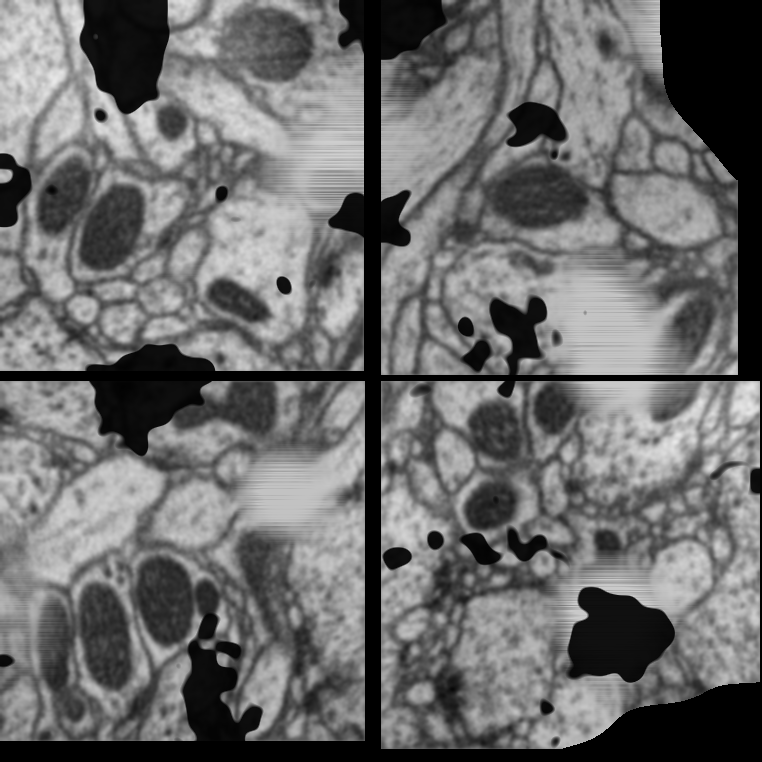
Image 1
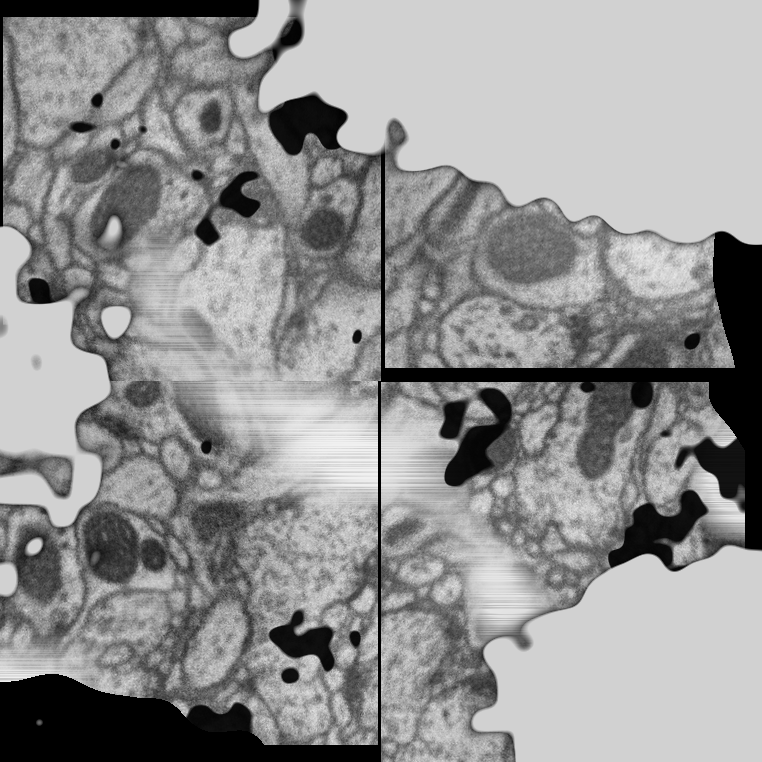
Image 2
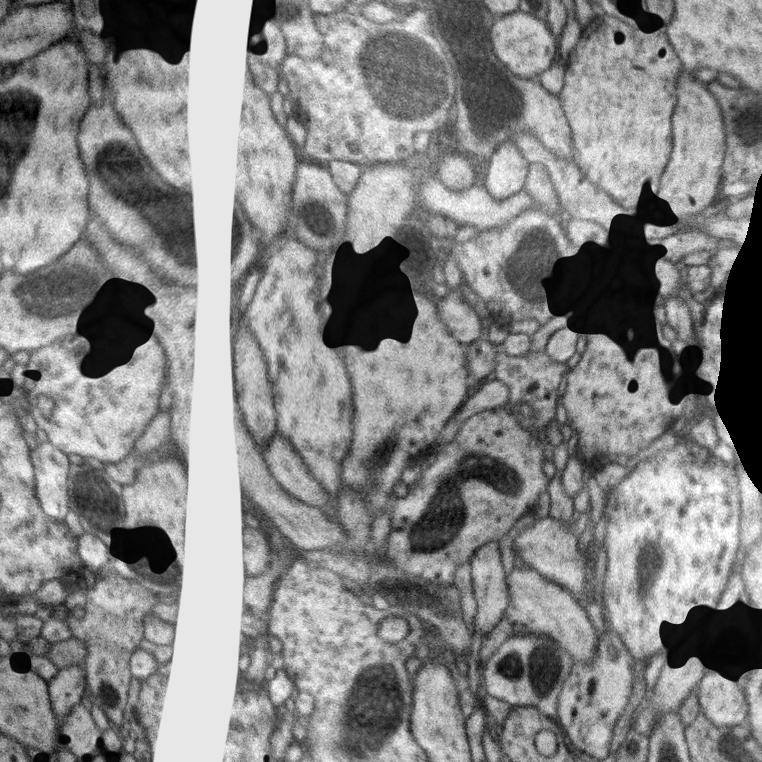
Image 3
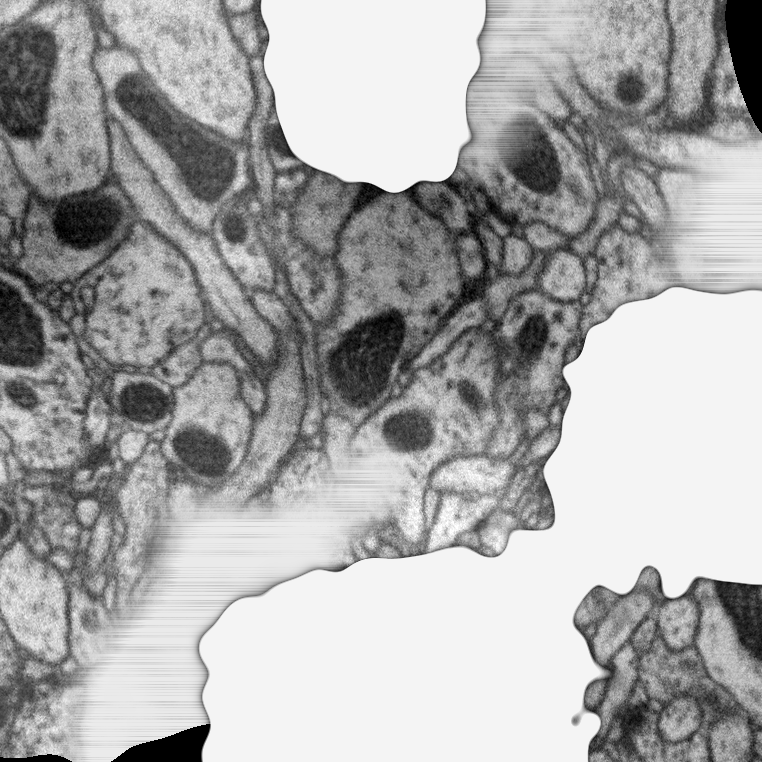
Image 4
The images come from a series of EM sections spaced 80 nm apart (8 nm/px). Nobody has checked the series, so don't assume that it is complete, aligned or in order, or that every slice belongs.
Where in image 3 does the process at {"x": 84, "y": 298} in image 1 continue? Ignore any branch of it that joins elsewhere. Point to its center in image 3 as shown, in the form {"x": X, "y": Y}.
{"x": 562, "y": 345}

